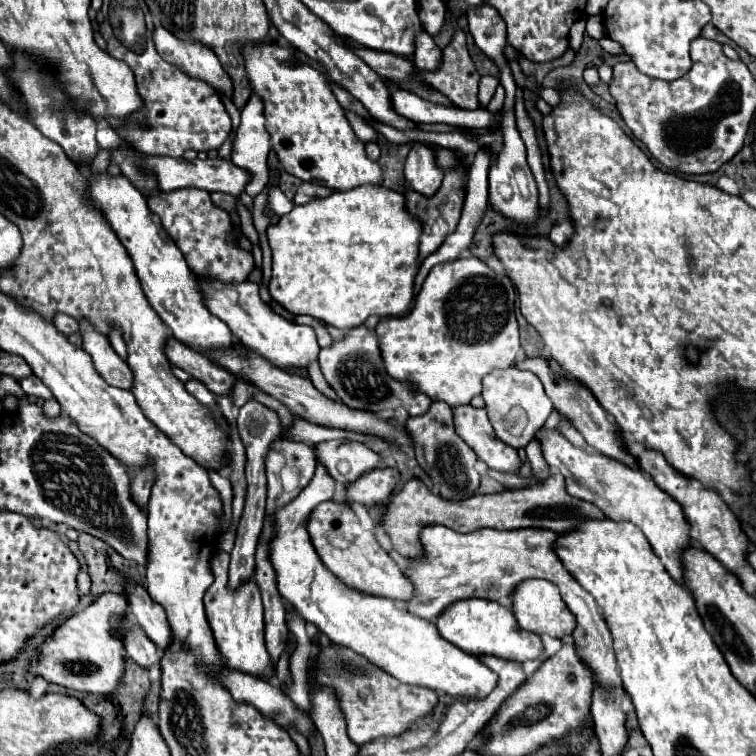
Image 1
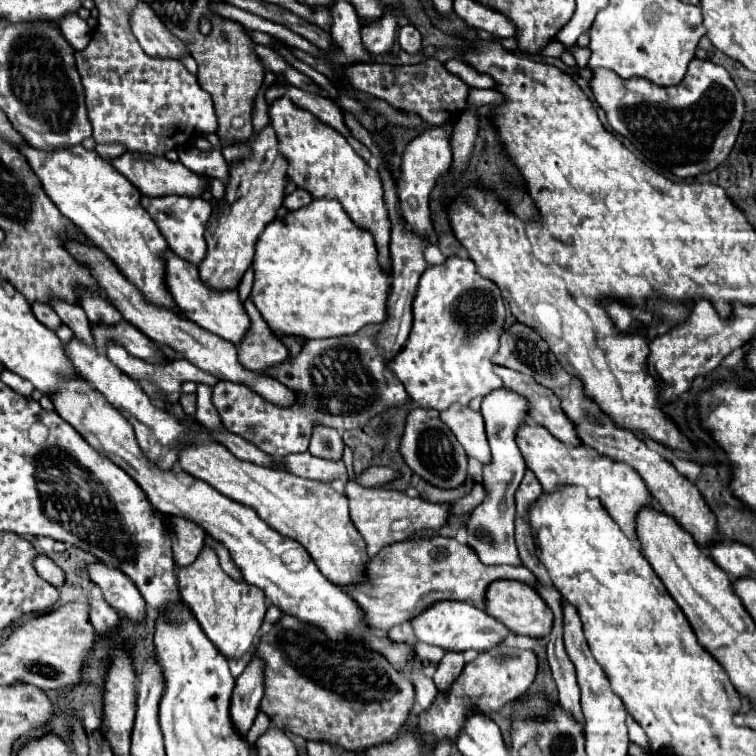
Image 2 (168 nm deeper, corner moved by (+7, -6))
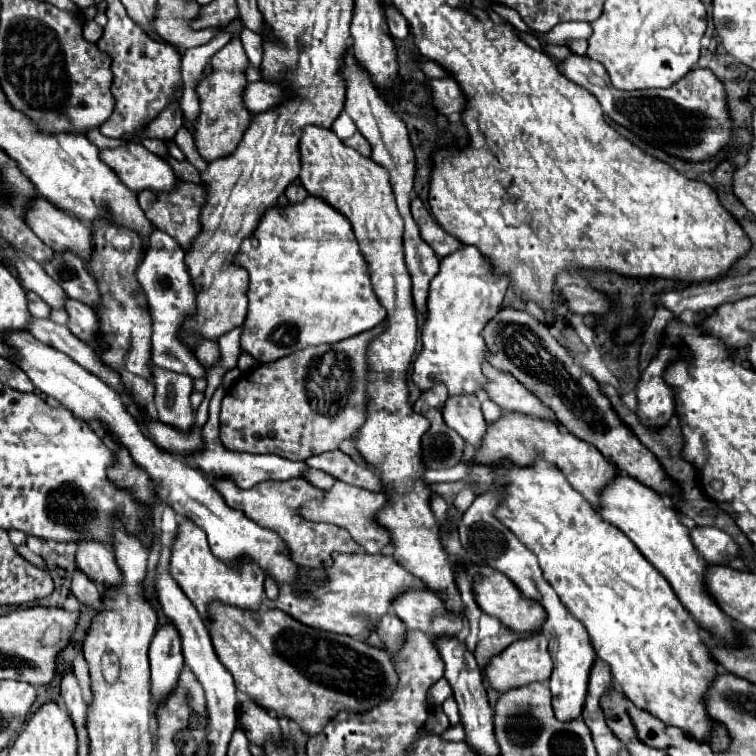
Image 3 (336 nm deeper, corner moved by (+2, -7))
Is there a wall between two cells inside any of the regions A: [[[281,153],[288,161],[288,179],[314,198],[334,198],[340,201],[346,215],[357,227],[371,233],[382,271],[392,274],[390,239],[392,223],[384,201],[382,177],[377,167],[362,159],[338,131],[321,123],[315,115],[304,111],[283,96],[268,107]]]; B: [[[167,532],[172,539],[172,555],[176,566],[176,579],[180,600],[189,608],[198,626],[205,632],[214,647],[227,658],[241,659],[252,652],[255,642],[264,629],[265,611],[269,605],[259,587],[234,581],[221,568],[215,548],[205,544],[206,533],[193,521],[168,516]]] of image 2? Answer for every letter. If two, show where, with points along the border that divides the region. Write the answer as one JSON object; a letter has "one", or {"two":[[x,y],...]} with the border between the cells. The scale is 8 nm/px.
{"A":"one","B":{"two":[[205,544],[192,561],[176,567]]}}

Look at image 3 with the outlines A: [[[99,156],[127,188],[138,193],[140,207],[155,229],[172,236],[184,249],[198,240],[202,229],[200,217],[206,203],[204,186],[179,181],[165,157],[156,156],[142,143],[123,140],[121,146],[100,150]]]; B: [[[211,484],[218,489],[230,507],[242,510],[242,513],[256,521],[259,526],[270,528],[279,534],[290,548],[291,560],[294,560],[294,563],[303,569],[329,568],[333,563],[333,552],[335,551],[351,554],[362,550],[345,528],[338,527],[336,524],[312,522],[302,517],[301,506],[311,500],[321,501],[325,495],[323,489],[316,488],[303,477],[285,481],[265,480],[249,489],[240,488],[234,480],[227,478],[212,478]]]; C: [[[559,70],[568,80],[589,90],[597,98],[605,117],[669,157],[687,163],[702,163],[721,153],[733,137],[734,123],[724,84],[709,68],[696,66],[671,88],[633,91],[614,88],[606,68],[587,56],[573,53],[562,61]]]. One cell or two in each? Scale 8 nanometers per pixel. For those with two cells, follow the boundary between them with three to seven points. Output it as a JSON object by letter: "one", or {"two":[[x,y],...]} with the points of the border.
{"A":{"two":[[179,182],[166,191],[146,188],[138,193]]},"B":"one","C":"one"}

